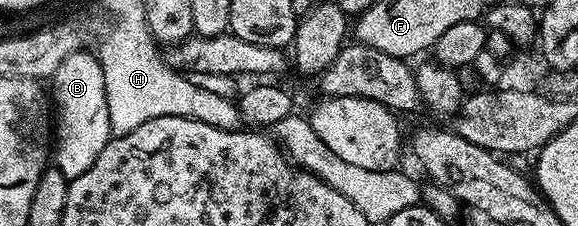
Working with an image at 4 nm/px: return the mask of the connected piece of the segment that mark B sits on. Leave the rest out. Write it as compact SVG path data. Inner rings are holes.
M88 49L70 53L50 80L50 99L54 108L52 125L52 163L69 181L81 176L93 164L112 134L109 107L106 105L106 81L102 65Z

